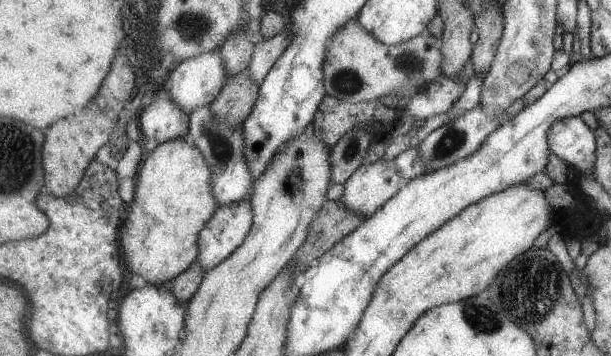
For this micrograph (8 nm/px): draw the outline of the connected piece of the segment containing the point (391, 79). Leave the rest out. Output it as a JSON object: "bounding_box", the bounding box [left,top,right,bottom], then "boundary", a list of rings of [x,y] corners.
{"bounding_box":[324,18,443,103],"boundary":[[[352,18],[342,29],[335,33],[324,62],[325,86],[327,93],[338,99],[352,103],[377,100],[382,95],[399,95],[406,88],[418,88],[431,84],[443,73],[443,39],[432,33],[422,33],[407,42],[388,45],[378,41],[361,23],[359,18]]]}

